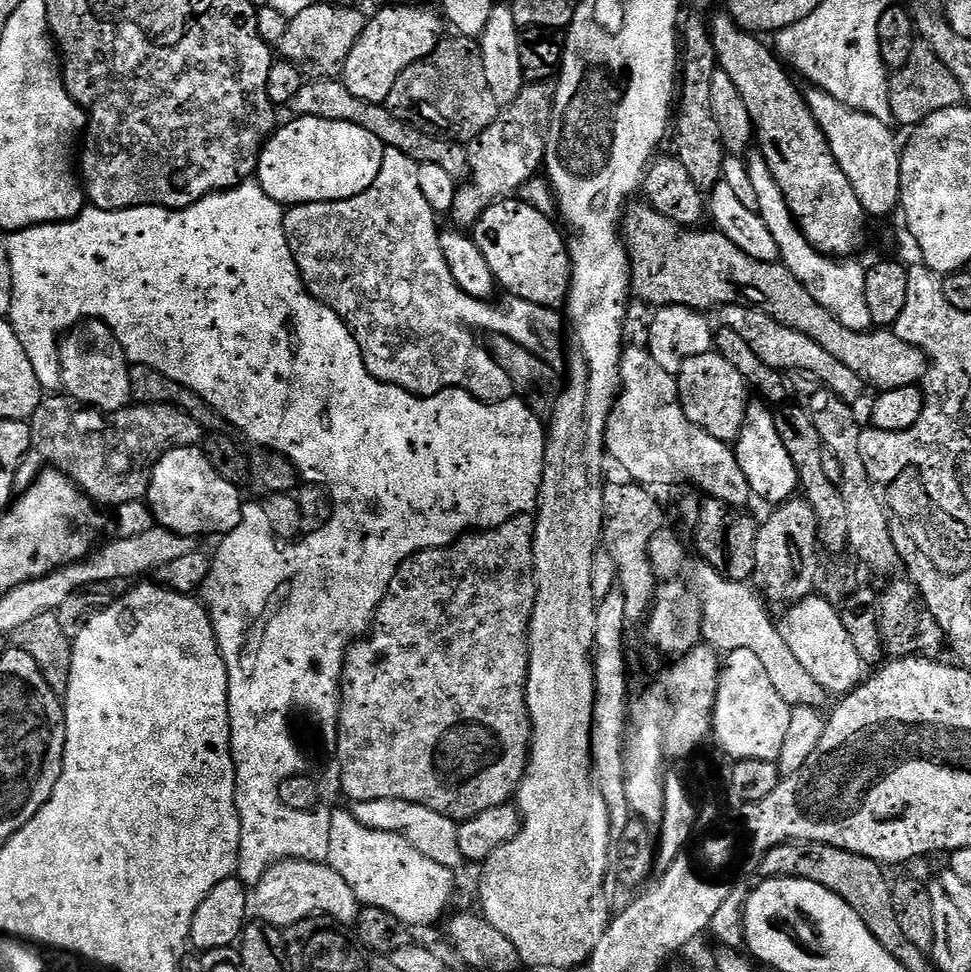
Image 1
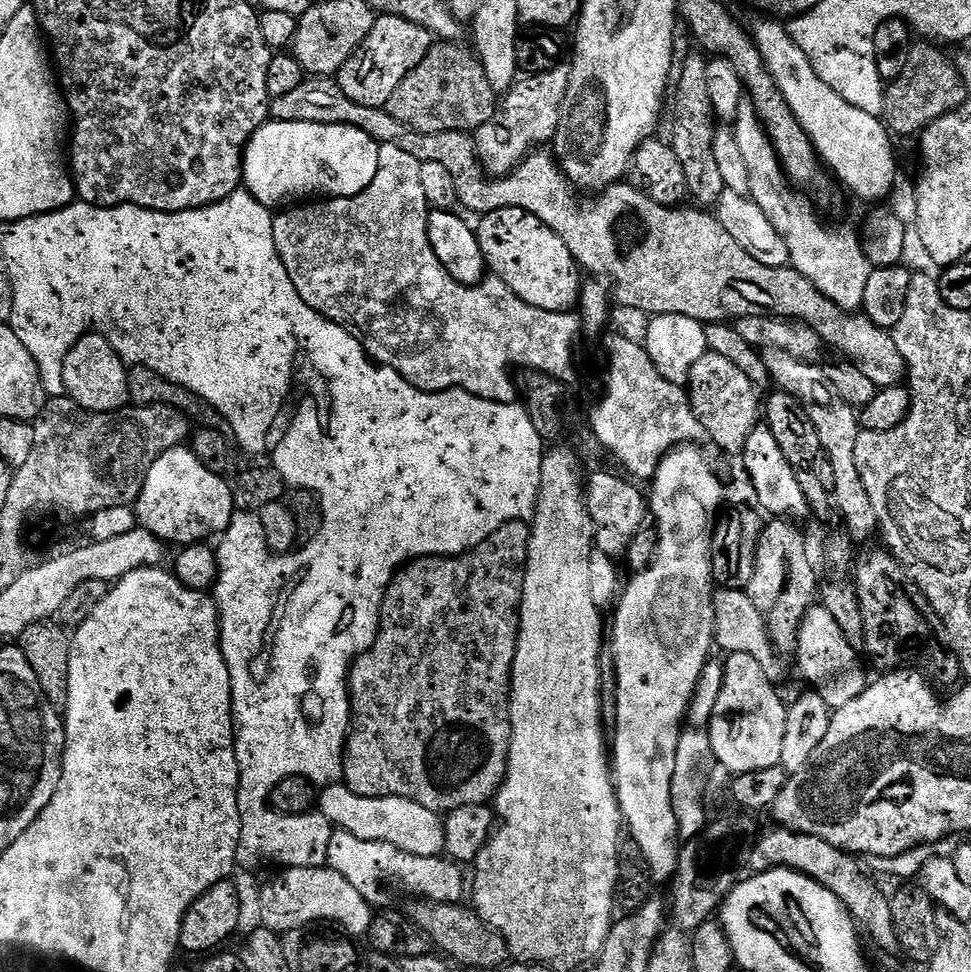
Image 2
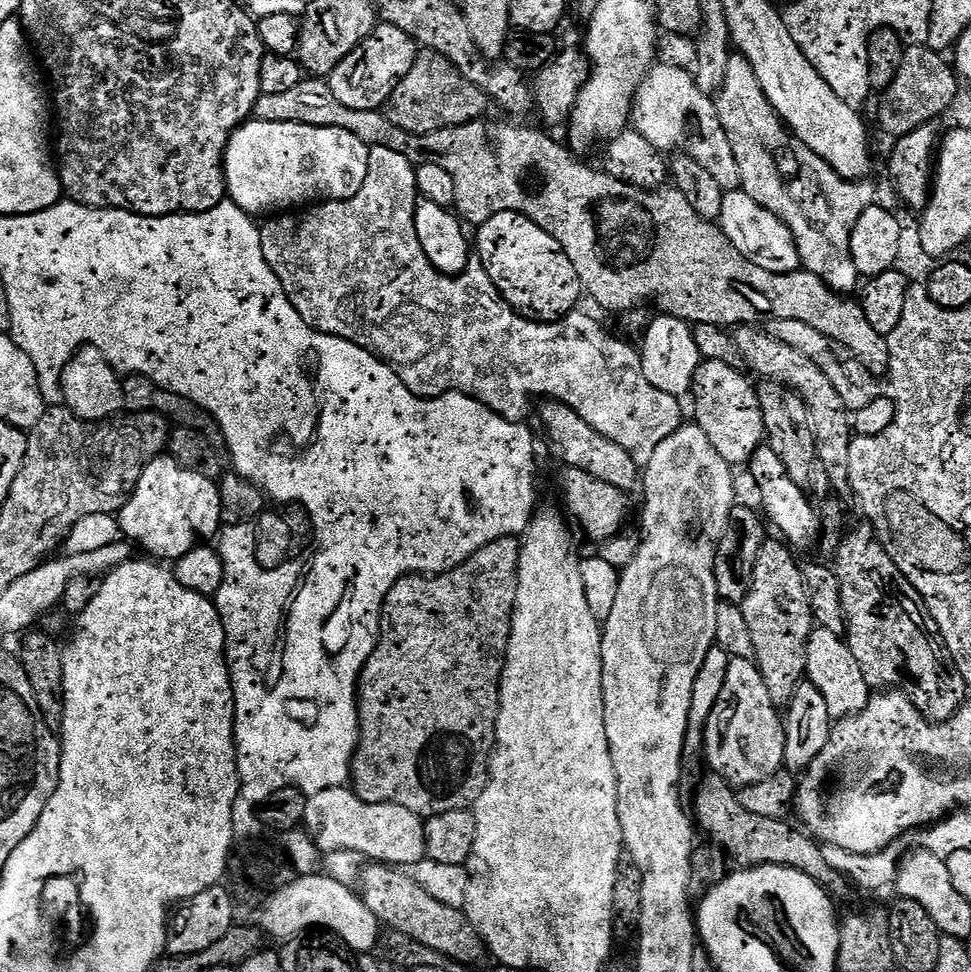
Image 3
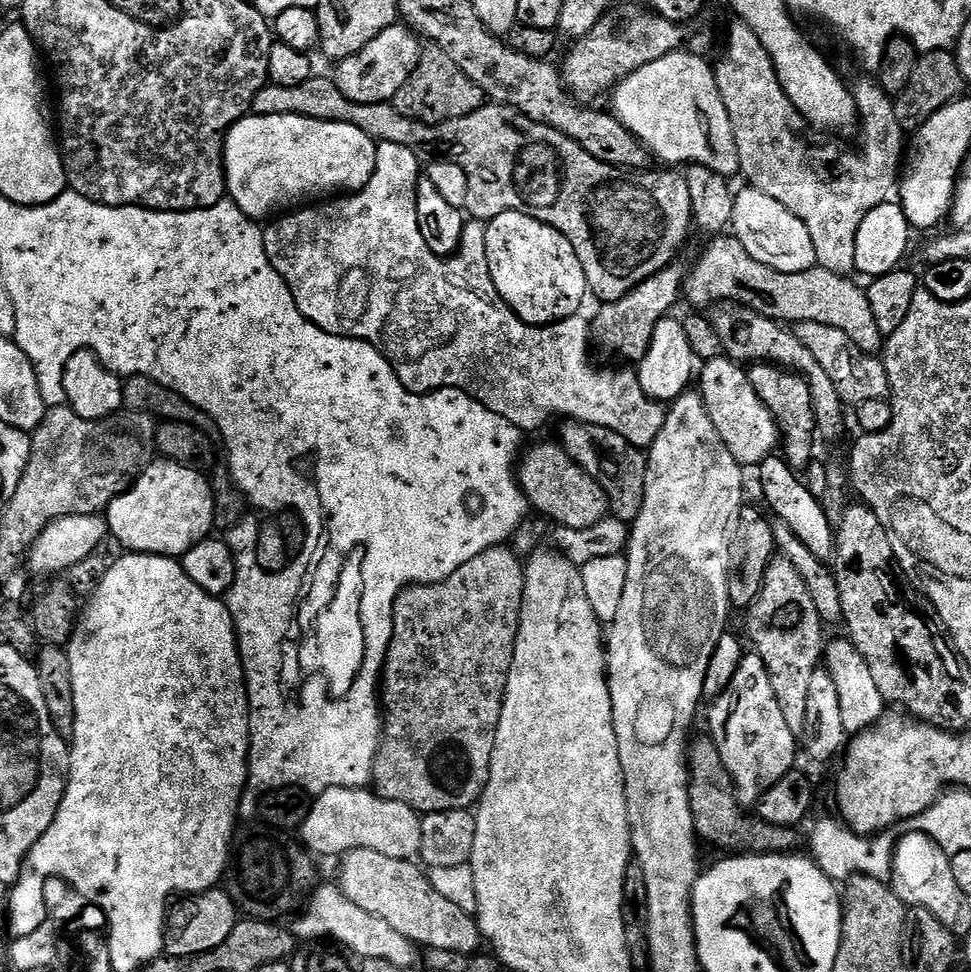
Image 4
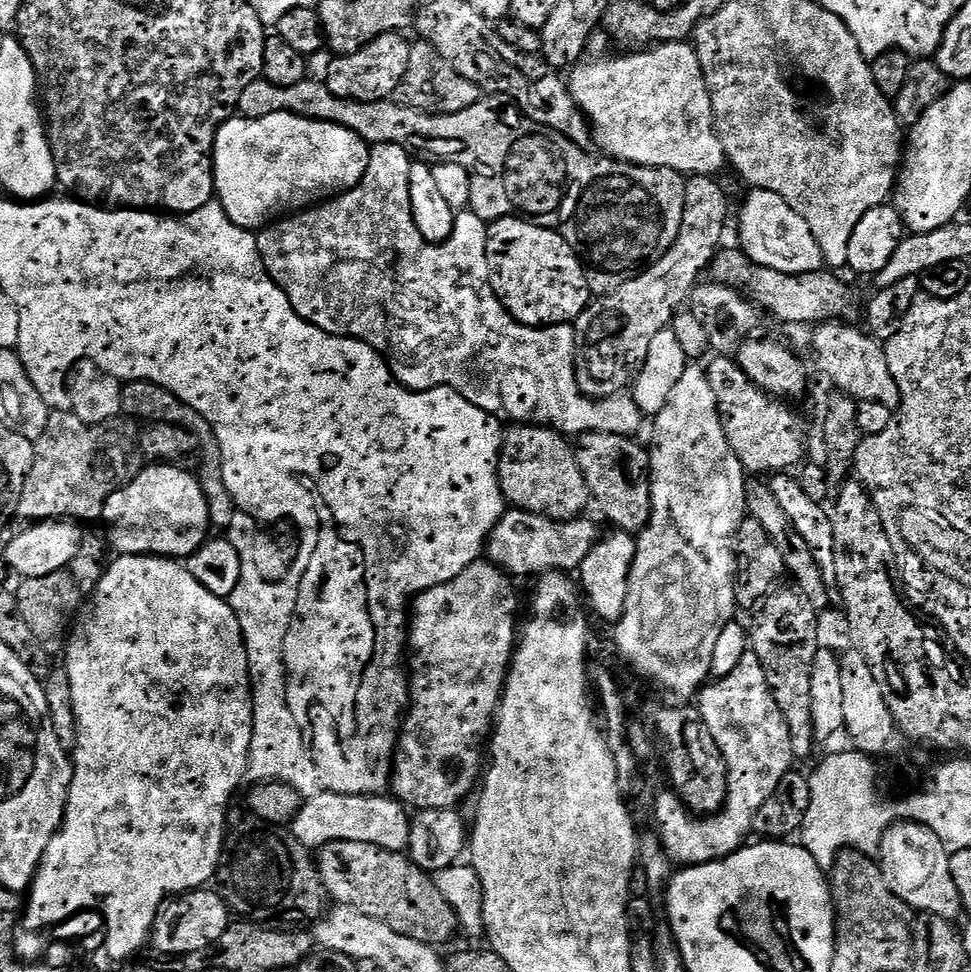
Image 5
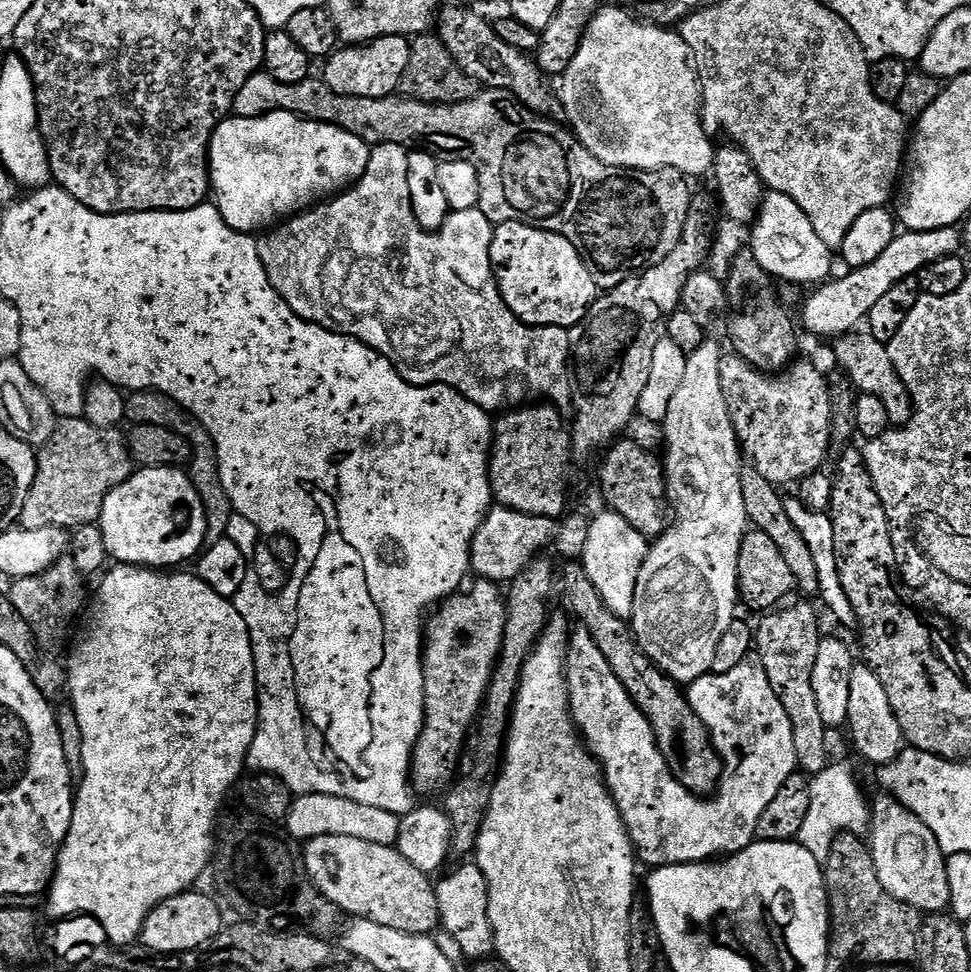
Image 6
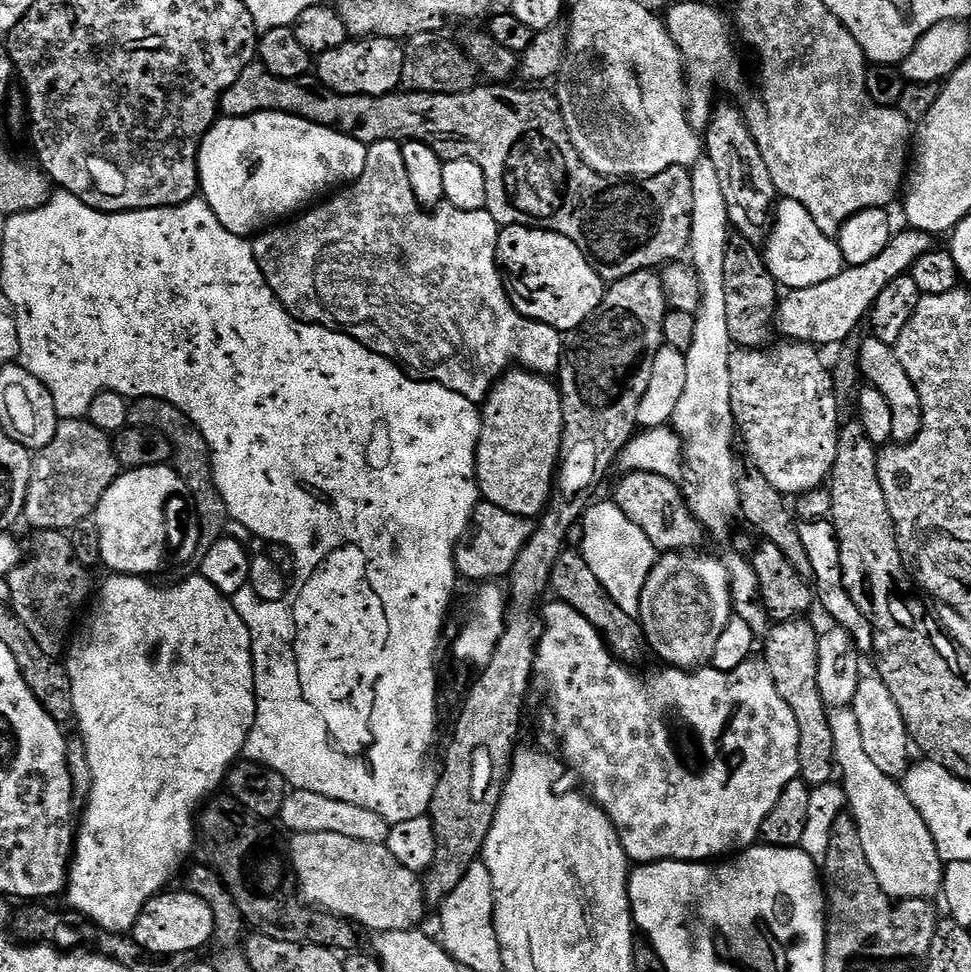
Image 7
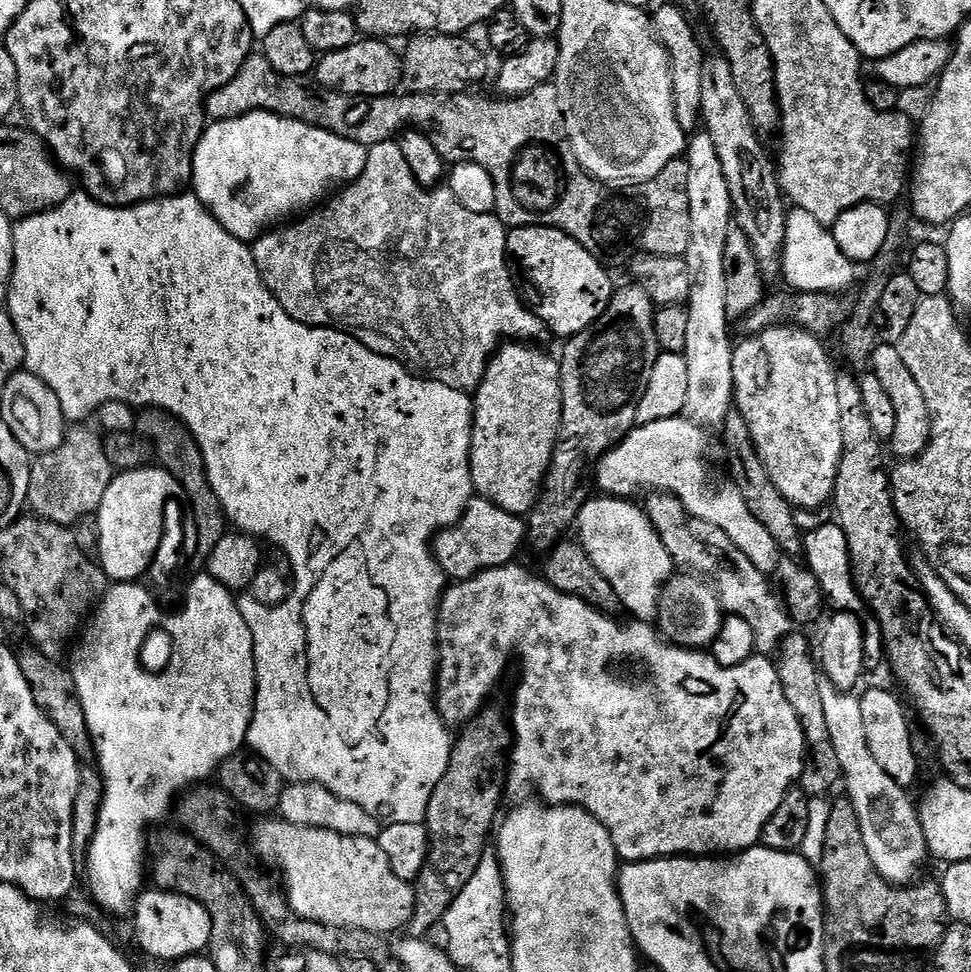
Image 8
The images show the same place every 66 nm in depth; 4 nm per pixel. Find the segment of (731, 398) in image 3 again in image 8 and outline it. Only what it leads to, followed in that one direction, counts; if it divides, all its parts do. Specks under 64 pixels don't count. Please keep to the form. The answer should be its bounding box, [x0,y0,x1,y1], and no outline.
[732,326,842,509]

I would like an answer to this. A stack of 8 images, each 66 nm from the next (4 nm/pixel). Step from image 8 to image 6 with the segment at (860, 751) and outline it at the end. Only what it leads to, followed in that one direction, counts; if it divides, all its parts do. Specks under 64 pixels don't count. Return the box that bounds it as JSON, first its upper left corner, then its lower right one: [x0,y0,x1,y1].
[870,795,950,914]

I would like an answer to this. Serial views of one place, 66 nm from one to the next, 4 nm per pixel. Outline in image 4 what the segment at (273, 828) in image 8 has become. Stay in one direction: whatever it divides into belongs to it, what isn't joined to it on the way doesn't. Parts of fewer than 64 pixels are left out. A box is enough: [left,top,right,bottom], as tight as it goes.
[338,850,482,954]

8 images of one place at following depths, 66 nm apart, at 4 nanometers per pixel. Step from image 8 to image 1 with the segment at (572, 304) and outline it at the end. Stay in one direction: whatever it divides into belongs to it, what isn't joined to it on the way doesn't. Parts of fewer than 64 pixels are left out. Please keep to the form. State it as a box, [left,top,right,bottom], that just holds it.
[470,198,572,308]

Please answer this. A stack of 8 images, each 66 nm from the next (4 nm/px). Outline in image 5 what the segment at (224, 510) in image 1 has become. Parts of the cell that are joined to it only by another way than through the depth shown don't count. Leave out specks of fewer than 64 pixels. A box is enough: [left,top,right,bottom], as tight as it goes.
[102,463,210,558]

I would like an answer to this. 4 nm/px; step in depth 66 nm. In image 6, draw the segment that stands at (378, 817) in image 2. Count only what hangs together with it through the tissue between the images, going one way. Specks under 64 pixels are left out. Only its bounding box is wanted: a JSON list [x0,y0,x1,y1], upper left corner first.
[286,794,400,845]

